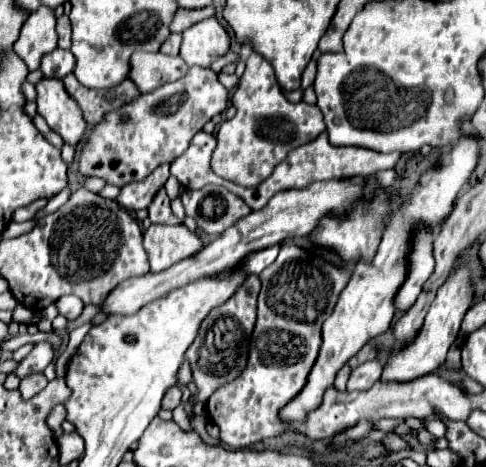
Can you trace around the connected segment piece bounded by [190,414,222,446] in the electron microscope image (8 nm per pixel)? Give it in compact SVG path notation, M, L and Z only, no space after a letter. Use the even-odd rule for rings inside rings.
M193 414L193 417L190 422L191 422L191 426L193 427L193 429L196 432L198 432L198 434L202 437L204 442L213 446L222 445L219 438L213 439L207 434L207 431L206 431L207 420L206 418L204 418L204 416L196 416L195 414Z

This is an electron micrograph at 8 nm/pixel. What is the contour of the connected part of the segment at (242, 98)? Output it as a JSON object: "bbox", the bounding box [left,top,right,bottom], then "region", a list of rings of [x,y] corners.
{"bbox":[212,52,324,188],"region":[[[252,52],[246,60],[244,76],[240,78],[230,100],[236,108],[236,116],[232,120],[224,120],[220,126],[218,146],[212,154],[212,170],[220,178],[238,186],[254,188],[256,184],[262,184],[262,180],[266,180],[272,170],[288,156],[292,146],[314,140],[320,132],[324,132],[322,112],[306,102],[288,102],[280,92],[274,68],[256,52]]]}

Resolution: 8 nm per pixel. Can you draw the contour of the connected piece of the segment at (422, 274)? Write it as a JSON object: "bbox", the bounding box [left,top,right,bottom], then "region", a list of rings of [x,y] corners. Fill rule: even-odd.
{"bbox":[396,228,434,310],"region":[[[418,228],[414,232],[414,248],[410,252],[410,274],[402,288],[396,294],[396,304],[400,306],[398,310],[408,310],[410,300],[416,300],[424,282],[430,278],[434,272],[434,256],[432,256],[432,232],[426,228]]]}

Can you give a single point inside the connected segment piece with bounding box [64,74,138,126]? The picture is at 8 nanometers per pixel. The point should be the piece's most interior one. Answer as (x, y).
(94, 104)

